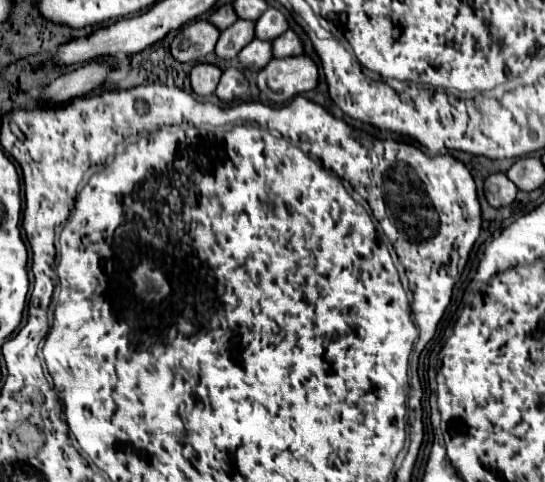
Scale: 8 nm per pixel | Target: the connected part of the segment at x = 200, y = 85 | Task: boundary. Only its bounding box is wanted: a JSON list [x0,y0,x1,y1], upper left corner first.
[190,64,220,96]

